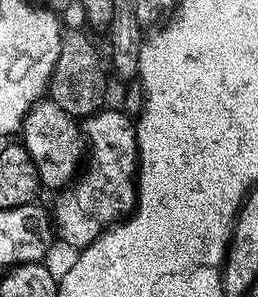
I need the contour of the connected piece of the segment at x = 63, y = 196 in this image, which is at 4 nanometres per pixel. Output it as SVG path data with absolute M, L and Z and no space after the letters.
M102 108L86 116L81 132L87 144L87 158L82 171L62 188L51 204L51 216L56 236L75 251L83 250L99 239L104 231L123 218L136 206L137 164L139 142L135 136L132 116L122 108Z

